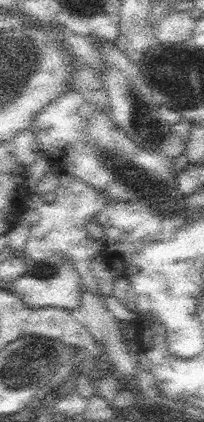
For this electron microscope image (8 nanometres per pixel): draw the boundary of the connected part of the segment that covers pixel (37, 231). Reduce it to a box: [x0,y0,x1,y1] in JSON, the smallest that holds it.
[23,173,139,329]

